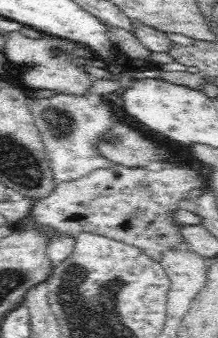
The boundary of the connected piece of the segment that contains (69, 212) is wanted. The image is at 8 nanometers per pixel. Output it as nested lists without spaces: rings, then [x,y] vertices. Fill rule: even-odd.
[[[112,163],[80,180],[57,182],[46,196],[34,200],[30,215],[40,224],[47,224],[69,236],[86,230],[122,240],[142,248],[159,262],[158,254],[168,246],[185,246],[176,231],[178,224],[168,212],[177,208],[176,202],[195,183],[197,174],[189,168],[132,168]]]

